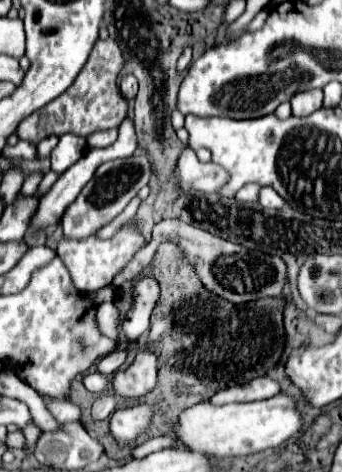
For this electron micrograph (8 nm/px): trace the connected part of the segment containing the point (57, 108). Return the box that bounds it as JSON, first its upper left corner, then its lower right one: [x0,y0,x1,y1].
[17,39,128,143]

